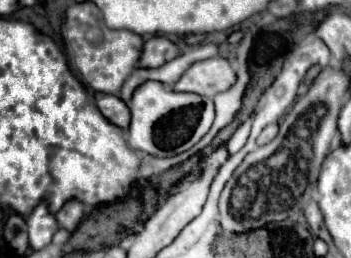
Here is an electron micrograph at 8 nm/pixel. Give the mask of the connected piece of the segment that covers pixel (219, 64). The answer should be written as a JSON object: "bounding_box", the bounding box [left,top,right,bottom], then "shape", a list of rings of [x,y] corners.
{"bounding_box":[173,56,237,96],"shape":[[[215,56],[191,64],[191,68],[173,86],[177,92],[195,92],[203,96],[215,96],[229,90],[237,82],[237,74],[229,60]]]}

